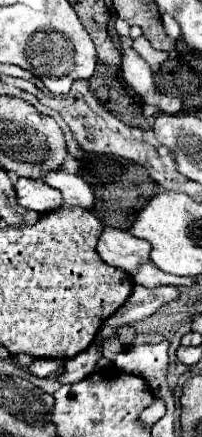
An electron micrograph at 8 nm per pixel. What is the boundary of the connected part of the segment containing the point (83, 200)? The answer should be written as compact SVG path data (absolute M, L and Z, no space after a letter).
M52 171L46 175L44 183L48 183L50 187L56 187L62 191L64 195L64 205L68 207L84 207L84 209L92 209L94 207L94 189L78 175L70 175L66 171Z

